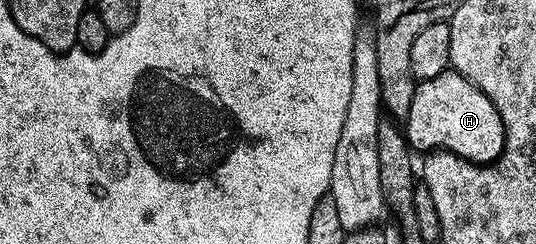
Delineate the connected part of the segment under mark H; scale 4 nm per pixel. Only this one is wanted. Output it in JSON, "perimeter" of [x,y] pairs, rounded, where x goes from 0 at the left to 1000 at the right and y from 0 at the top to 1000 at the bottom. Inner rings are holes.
{"perimeter":[[[843,287],[810,328],[780,340],[752,541],[765,611],[791,631],[840,623],[892,680],[924,672],[942,627],[942,504],[924,418],[916,418],[916,402],[909,402],[909,385],[871,320]]]}

